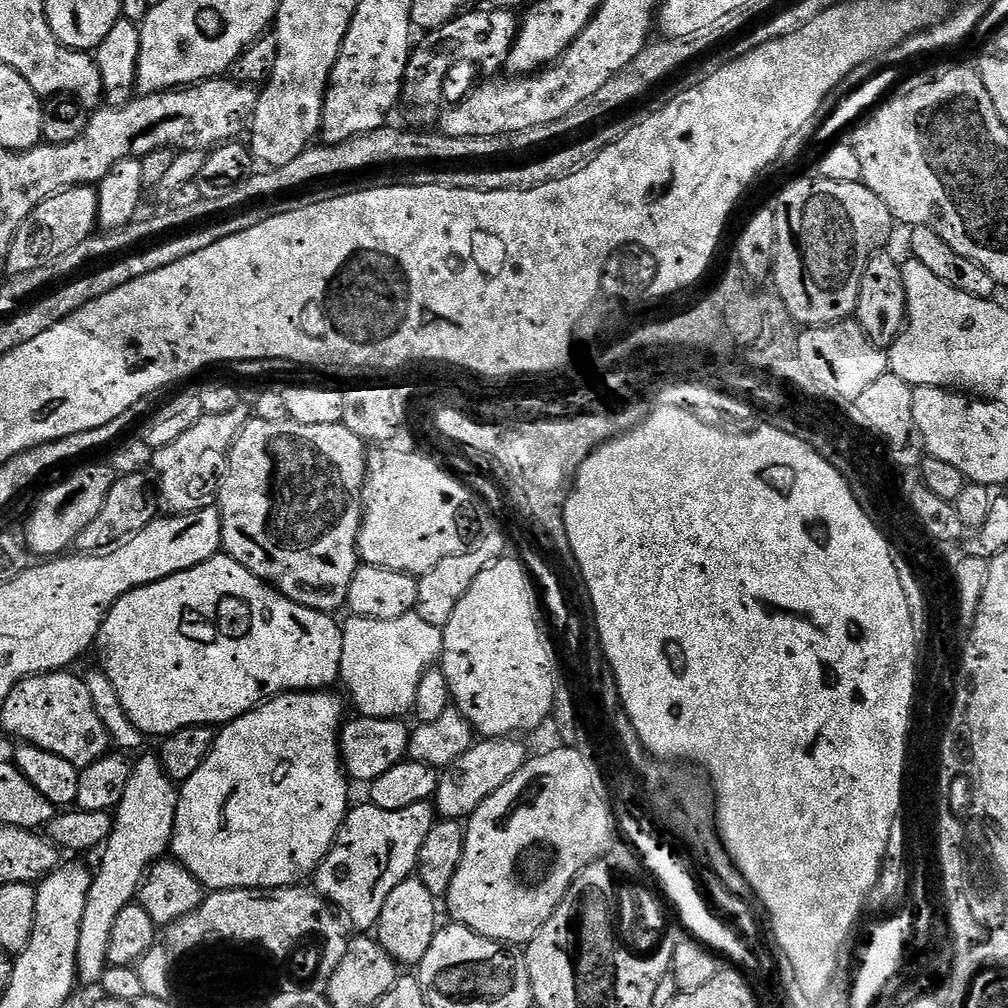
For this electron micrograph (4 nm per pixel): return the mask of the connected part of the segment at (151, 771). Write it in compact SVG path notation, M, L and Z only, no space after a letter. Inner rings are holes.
M159 755L143 756L139 757L140 761L132 764L130 782L126 782L126 794L122 794L122 802L114 810L112 833L103 845L104 857L100 860L100 869L95 869L92 885L86 898L86 914L82 914L82 930L78 938L78 958L76 959L78 980L81 985L99 985L104 969L109 967L110 932L114 930L114 922L118 922L118 916L122 914L122 910L126 910L126 906L139 897L140 886L144 883L144 877L148 875L148 869L165 859L172 846L174 818L178 814L180 794L177 785L166 774Z

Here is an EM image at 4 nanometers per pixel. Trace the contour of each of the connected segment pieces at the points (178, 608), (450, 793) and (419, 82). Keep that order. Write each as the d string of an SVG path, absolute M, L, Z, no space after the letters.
M218 554L190 570L148 584L144 588L136 588L132 592L127 592L108 611L108 617L104 619L100 633L96 635L94 648L97 653L100 651L101 665L99 664L99 667L104 676L110 678L110 686L114 686L118 699L122 701L122 710L126 710L126 718L130 718L130 722L134 722L134 726L138 726L138 730L143 732L145 737L167 738L183 728L223 726L230 723L231 720L237 720L239 716L246 715L252 709L260 707L261 704L271 700L274 696L331 689L331 684L340 680L340 667L342 666L344 629L338 620L336 624L336 619L335 615L295 604L290 598L277 592L271 584L264 583L250 570L246 570L246 566L239 564L234 557Z
M484 738L479 742L473 743L471 750L460 760L457 760L451 770L445 771L439 777L434 797L434 812L440 820L467 821L469 816L494 794L522 766L527 764L530 759L530 752L524 749L524 744L520 738Z
M481 8L482 10L461 11L450 22L423 37L418 46L413 47L412 56L408 59L402 92L416 104L436 104L444 92L444 83L448 80L448 71L455 64L474 64L484 76L494 76L513 48L519 32L519 15L508 8Z

